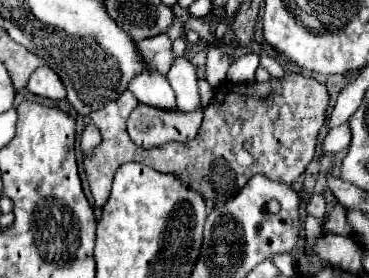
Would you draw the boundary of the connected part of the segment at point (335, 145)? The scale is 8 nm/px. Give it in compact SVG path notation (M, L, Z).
M343 122L339 128L331 128L329 136L327 136L325 142L323 142L323 152L325 152L325 156L337 154L337 152L341 152L349 142L351 142L351 128L349 128L347 122Z

